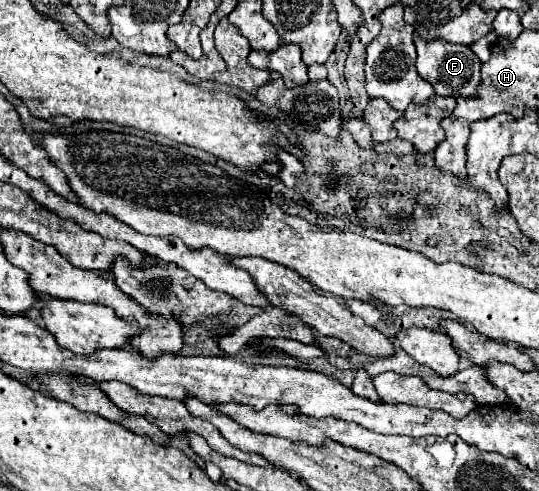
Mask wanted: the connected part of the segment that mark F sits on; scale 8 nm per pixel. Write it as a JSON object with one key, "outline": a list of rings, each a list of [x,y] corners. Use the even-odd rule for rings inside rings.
{"outline":[[[416,37],[416,69],[422,79],[432,83],[434,91],[442,97],[476,97],[476,89],[480,83],[480,59],[472,53],[468,45],[452,45],[448,41],[424,41]]]}

